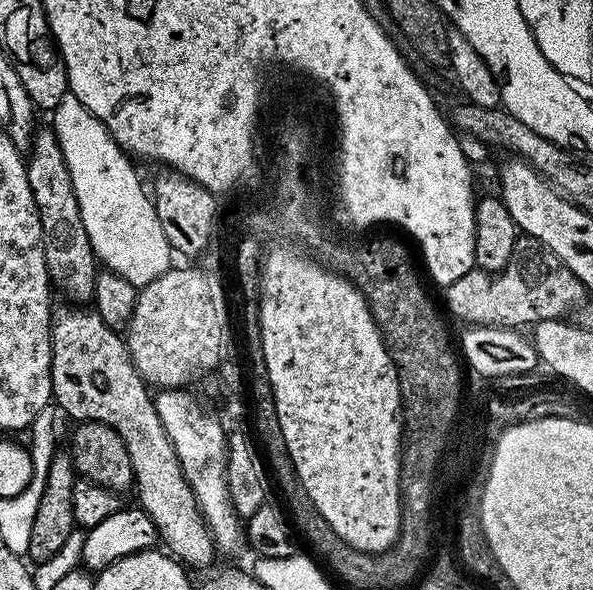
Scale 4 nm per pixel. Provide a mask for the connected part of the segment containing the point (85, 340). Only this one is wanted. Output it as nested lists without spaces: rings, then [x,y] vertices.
[[[56,304],[51,310],[51,396],[54,404],[72,422],[105,421],[117,431],[117,435],[121,435],[135,472],[134,488],[139,488],[138,508],[144,509],[153,519],[158,540],[167,544],[166,552],[187,567],[209,564],[217,556],[215,540],[203,522],[203,515],[185,479],[179,456],[155,410],[152,394],[139,378],[139,372],[127,354],[126,340],[116,330],[110,329],[90,308],[62,304]]]

